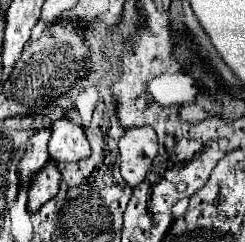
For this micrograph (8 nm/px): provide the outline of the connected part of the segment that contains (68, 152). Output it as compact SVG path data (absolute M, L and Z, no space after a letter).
M67 118L53 122L53 132L49 140L49 156L55 164L61 162L79 162L91 154L89 140L81 126L69 122Z

